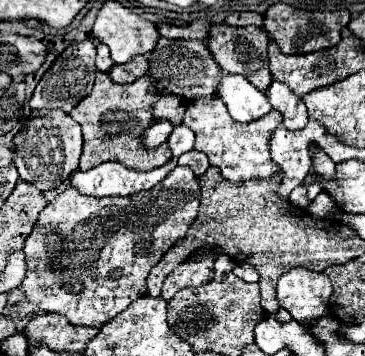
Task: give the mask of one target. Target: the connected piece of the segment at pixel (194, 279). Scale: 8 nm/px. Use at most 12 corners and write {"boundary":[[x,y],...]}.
{"boundary":[[187,260],[165,278],[161,298],[209,282],[213,260]]}

